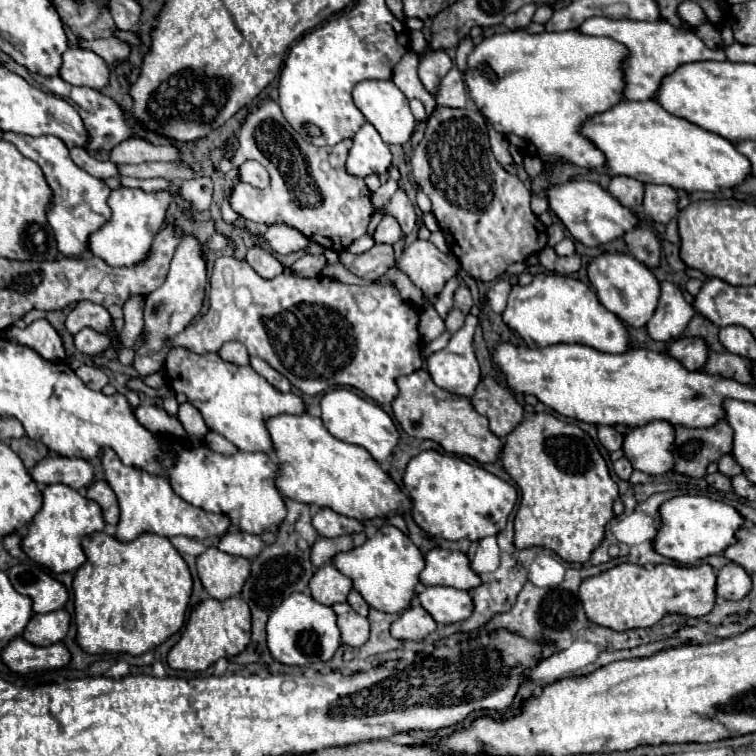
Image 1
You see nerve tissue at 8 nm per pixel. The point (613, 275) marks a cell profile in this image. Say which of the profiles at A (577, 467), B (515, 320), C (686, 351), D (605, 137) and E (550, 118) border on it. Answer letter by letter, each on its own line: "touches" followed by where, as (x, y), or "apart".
A: apart
B: touches (607, 308)
C: apart
D: apart
E: apart

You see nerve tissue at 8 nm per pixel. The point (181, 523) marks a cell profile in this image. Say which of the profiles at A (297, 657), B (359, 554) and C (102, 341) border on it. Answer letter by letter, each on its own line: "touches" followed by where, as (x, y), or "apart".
A: apart
B: apart
C: apart

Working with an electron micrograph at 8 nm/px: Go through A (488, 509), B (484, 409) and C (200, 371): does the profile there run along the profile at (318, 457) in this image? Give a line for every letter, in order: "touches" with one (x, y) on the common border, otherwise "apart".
A: touches (409, 498)
B: apart
C: touches (274, 416)

